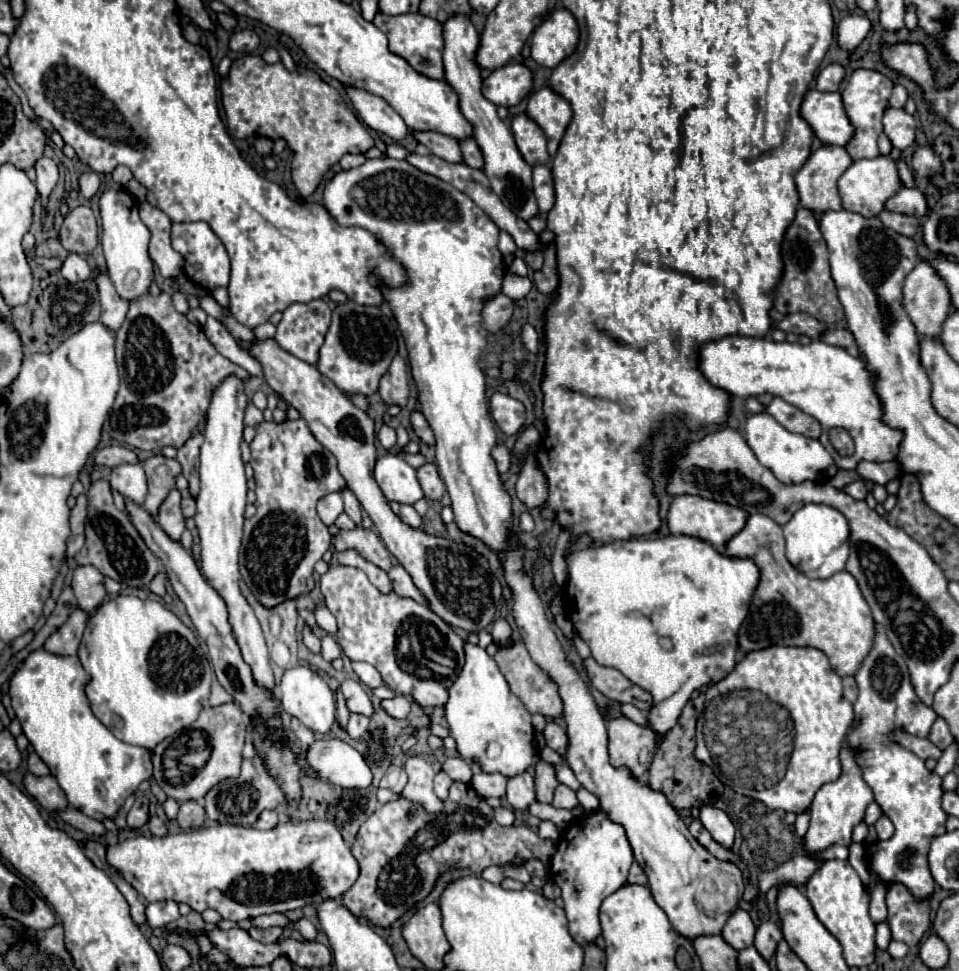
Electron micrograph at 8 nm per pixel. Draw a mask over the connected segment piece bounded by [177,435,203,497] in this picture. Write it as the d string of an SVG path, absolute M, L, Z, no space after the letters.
M195 435L193 439L189 439L177 451L177 461L183 467L183 477L189 481L191 497L197 497L197 493L199 493L199 473L197 473L197 465L199 465L199 447L201 447L201 443L203 443L203 435Z

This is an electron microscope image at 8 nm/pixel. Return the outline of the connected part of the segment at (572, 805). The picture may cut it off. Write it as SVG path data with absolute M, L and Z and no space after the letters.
M559 785L555 789L555 799L553 799L553 807L557 809L567 809L567 811L573 811L579 807L579 801L577 801L577 795L573 789L569 789L567 785Z

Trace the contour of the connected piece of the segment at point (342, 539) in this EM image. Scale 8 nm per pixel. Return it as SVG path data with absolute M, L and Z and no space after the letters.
M355 527L351 531L339 531L333 537L333 547L335 551L355 549L357 553L361 553L363 559L367 559L369 563L377 565L383 571L389 571L393 567L393 557L375 531L367 531L363 527Z

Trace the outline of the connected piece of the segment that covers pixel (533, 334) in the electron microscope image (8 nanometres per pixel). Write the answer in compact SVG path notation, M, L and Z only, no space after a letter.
M529 323L523 325L521 341L523 341L523 345L525 345L533 355L539 353L539 335L537 335L537 331L533 329L533 325L529 325Z

